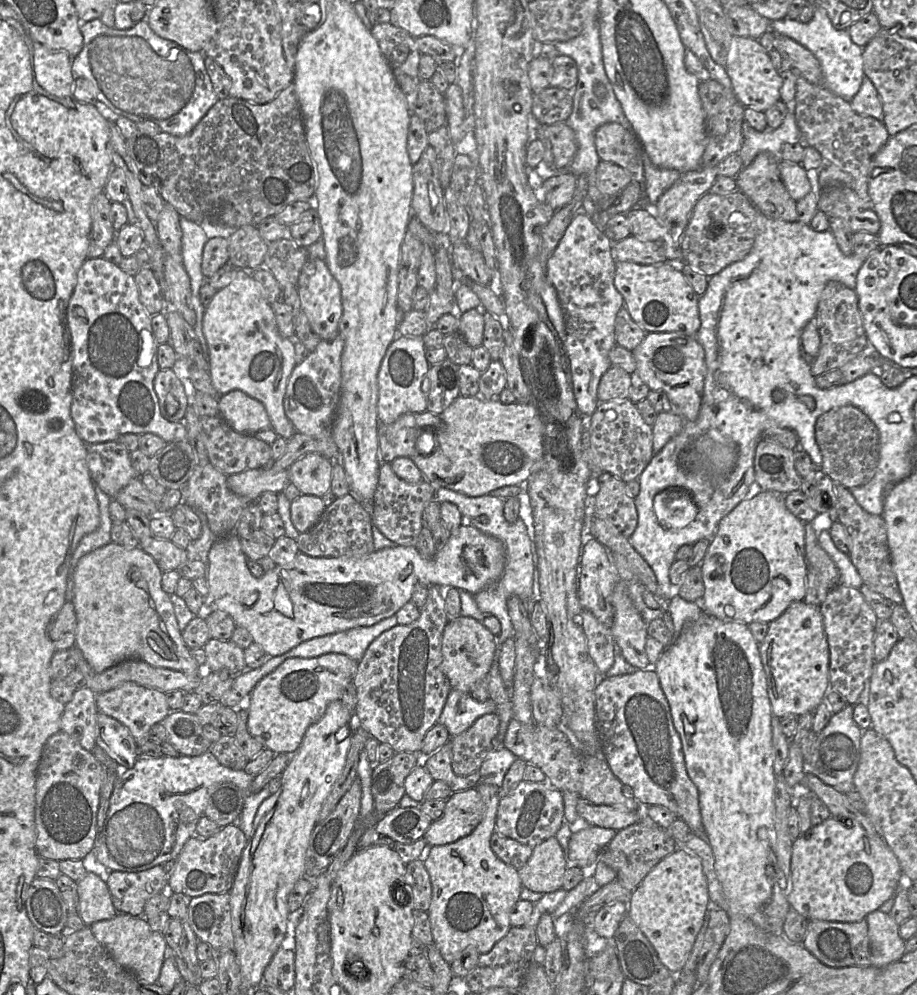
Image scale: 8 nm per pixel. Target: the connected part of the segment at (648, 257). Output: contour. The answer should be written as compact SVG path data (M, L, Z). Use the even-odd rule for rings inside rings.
M633 235L612 243L613 259L616 262L631 261L638 264L666 262L666 257L651 241L642 241Z

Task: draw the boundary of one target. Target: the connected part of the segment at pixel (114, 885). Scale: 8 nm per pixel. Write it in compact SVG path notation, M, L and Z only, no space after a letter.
M160 865L140 872L110 871L106 884L118 913L143 917L146 902L167 891L169 873Z

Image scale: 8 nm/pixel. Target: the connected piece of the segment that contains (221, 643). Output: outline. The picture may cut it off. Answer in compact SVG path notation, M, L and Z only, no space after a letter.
M210 638L203 647L206 662L201 666L204 671L227 669L232 673L241 673L247 669L244 649L231 640Z

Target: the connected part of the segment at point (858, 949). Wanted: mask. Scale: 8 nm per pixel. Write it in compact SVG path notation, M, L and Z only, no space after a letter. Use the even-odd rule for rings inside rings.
M865 919L856 922L808 921L802 945L820 963L828 967L863 967L871 963L868 926Z

